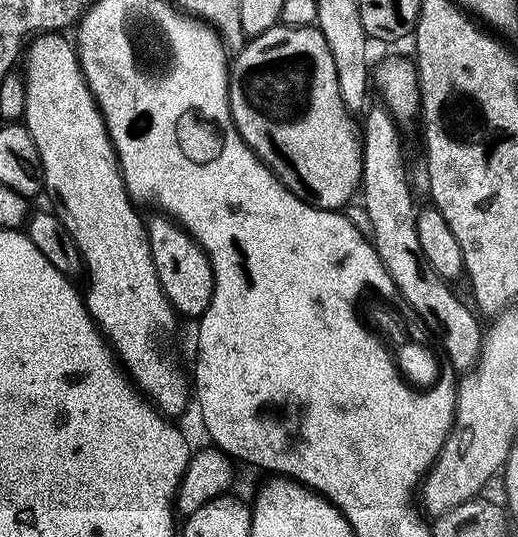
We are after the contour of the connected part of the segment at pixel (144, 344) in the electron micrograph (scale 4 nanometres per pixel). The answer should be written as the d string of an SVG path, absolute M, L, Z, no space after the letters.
M42 33L28 44L27 50L23 55L23 63L25 59L25 71L23 70L23 82L25 85L25 114L23 122L25 128L31 133L31 137L35 141L35 149L39 149L39 157L43 165L43 173L45 174L45 187L53 190L53 203L55 214L61 223L67 229L67 233L75 241L78 251L81 252L81 262L83 264L84 274L89 274L89 288L84 288L83 298L85 300L85 308L89 310L89 315L97 325L97 330L105 336L110 347L113 348L114 356L119 360L120 366L127 372L128 378L134 387L145 396L148 402L152 403L162 415L166 417L177 417L185 406L191 403L191 383L181 372L181 367L161 348L161 342L172 333L177 327L179 316L174 311L173 306L169 303L169 298L163 293L161 282L157 276L155 269L155 261L151 257L151 249L149 248L149 232L147 223L144 218L137 216L138 208L135 206L134 200L129 198L129 190L125 188L125 182L121 176L121 167L117 164L117 154L113 148L111 137L105 128L105 119L101 116L101 110L97 108L97 102L93 100L93 94L89 92L89 87L85 84L85 75L81 71L81 63L77 60L77 48L72 42L69 43L64 39L61 33Z

